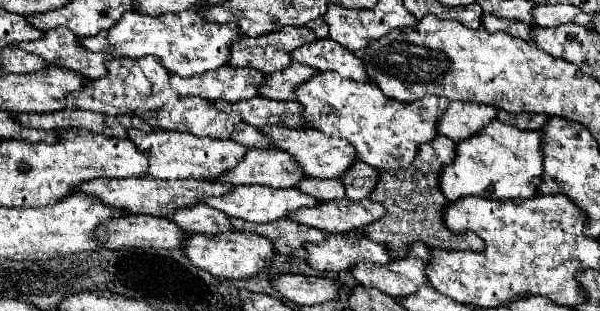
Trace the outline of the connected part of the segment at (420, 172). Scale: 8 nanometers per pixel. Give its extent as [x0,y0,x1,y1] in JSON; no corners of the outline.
[365,135,483,257]

